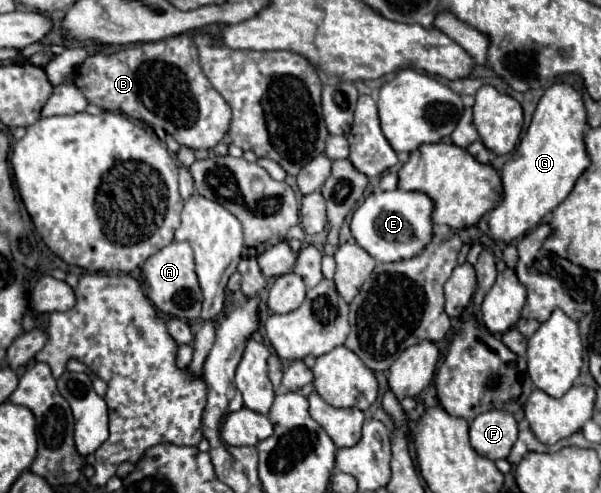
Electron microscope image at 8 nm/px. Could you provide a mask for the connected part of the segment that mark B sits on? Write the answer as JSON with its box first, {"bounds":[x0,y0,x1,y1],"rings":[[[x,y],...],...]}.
{"bounds":[74,34,232,150],"rings":[[[186,34],[172,36],[172,38],[160,40],[160,42],[126,46],[126,48],[120,48],[110,54],[104,54],[104,52],[92,54],[76,68],[74,84],[82,90],[82,94],[88,98],[90,104],[96,104],[96,106],[100,106],[104,110],[112,110],[112,112],[124,112],[124,114],[144,120],[144,122],[156,120],[156,124],[160,124],[178,144],[194,148],[194,150],[214,148],[230,128],[232,110],[226,104],[226,100],[208,82],[206,74],[200,68],[198,50],[196,50],[192,38]]]}

